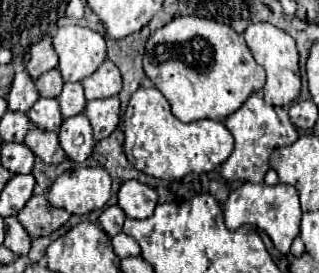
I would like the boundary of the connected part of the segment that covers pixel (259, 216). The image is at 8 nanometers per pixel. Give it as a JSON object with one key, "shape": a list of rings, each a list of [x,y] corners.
{"shape":[[[245,182],[239,188],[235,188],[229,194],[229,198],[223,202],[223,216],[225,216],[225,226],[229,230],[237,230],[243,224],[257,226],[269,234],[269,238],[273,240],[275,248],[281,254],[289,254],[291,242],[295,240],[295,236],[299,236],[299,224],[301,224],[299,194],[295,186],[287,186],[287,184],[269,186],[263,182],[261,184]]]}

